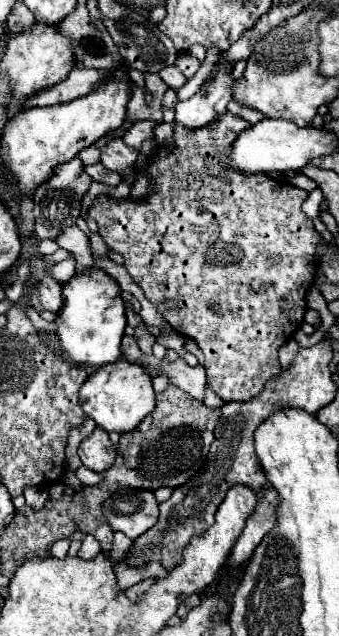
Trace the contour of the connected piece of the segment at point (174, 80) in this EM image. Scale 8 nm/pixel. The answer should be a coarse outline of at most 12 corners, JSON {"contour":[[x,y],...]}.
{"contour":[[163,67],[161,77],[171,89],[187,81],[177,67]]}

